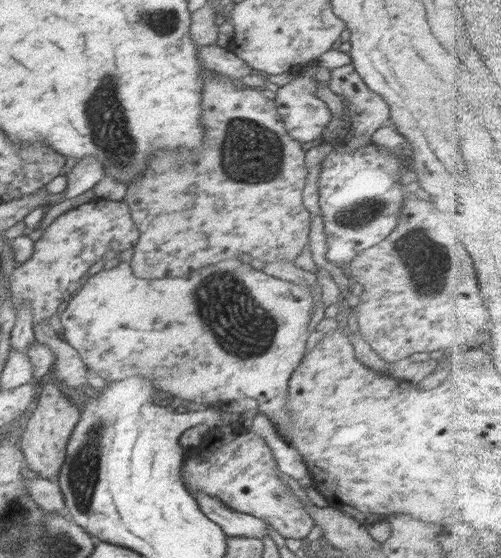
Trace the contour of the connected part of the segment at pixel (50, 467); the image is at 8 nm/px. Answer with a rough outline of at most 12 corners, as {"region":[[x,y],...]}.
{"region":[[43,386],[19,437],[26,467],[59,474],[79,409]]}

